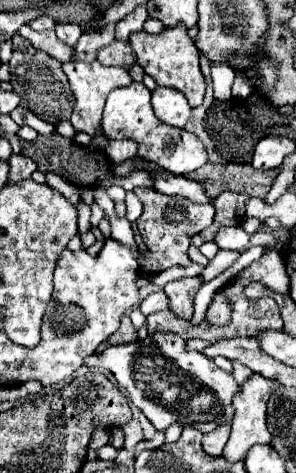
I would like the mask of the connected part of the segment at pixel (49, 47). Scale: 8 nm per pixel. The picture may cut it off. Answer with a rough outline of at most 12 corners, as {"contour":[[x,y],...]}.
{"contour":[[29,25],[17,33],[49,57],[71,61],[73,49],[55,37],[55,31],[37,33]]}

